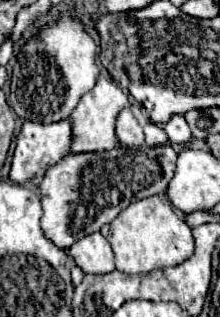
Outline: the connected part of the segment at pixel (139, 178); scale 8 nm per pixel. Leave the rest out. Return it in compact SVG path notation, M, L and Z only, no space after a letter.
M168 145L146 147L144 151L130 149L130 147L116 147L112 151L102 151L102 153L70 153L70 155L66 155L60 163L52 165L44 173L44 179L40 183L42 207L44 207L42 231L46 233L46 237L52 243L68 249L74 241L78 241L94 231L100 231L102 225L114 221L122 209L126 209L134 199L138 199L138 185L140 185L140 199L166 191L166 187L174 175L176 157L178 157L176 151Z

